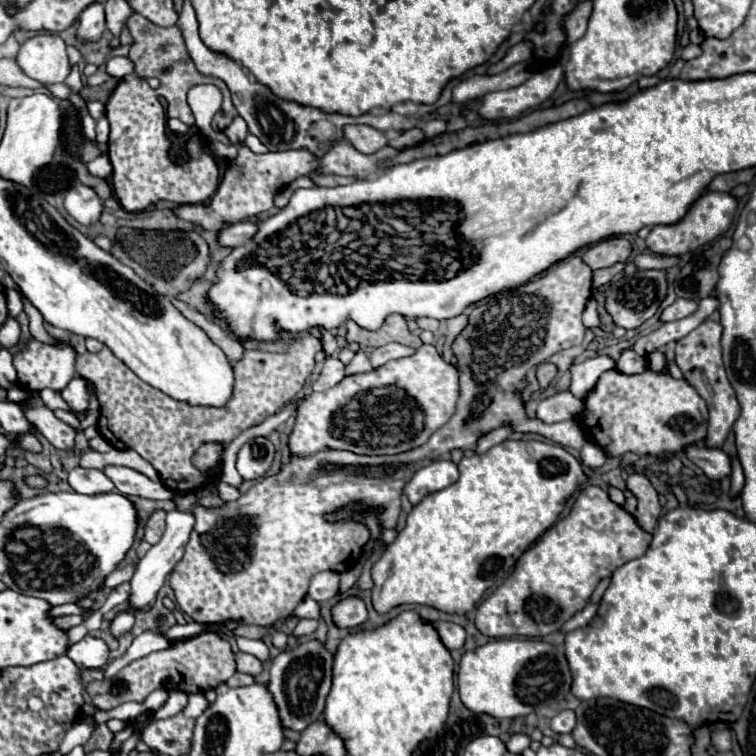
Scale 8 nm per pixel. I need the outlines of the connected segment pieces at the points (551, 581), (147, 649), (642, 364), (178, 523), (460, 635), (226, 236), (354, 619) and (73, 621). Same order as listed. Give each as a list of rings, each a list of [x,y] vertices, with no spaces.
[[[586,487],[580,491],[570,515],[560,523],[554,523],[536,545],[532,545],[516,563],[512,575],[504,579],[504,583],[484,599],[476,609],[476,627],[482,635],[504,639],[504,637],[546,637],[560,629],[564,621],[568,621],[576,611],[588,605],[588,599],[600,579],[610,577],[612,571],[640,555],[648,549],[650,535],[634,521],[630,513],[626,513],[620,505],[610,501],[608,493],[600,487]]]
[[[154,633],[154,637],[136,637],[134,639],[134,643],[130,645],[130,649],[120,657],[120,659],[116,659],[116,661],[112,661],[108,667],[106,667],[106,677],[114,677],[122,667],[126,667],[130,661],[134,661],[134,659],[140,659],[140,657],[146,657],[148,653],[152,653],[152,651],[160,651],[160,649],[168,649],[170,647],[170,643],[162,637],[162,635],[158,635],[158,633]]]
[[[622,349],[616,369],[622,373],[642,373],[646,369],[646,357],[638,355],[634,349]]]
[[[170,511],[166,515],[166,531],[162,535],[162,539],[150,547],[150,551],[138,561],[138,567],[134,571],[134,577],[130,581],[132,585],[132,595],[130,595],[130,605],[134,609],[140,609],[144,605],[148,605],[152,599],[156,599],[160,587],[164,585],[166,581],[166,575],[176,567],[176,563],[182,559],[184,555],[184,547],[188,543],[188,537],[192,533],[192,527],[194,527],[194,515],[188,513],[188,511]]]
[[[440,621],[440,623],[434,623],[436,625],[436,631],[442,639],[442,643],[452,651],[452,649],[460,649],[466,641],[466,631],[464,627],[456,625],[456,623],[446,623],[446,621]]]
[[[240,221],[240,223],[234,223],[232,227],[220,231],[220,243],[228,245],[228,247],[240,247],[240,245],[248,243],[256,235],[256,231],[258,231],[256,223]]]
[[[352,595],[336,603],[336,607],[332,609],[332,619],[338,627],[358,627],[368,619],[368,611],[362,599]]]
[[[64,615],[64,617],[54,617],[54,625],[56,625],[58,629],[64,629],[64,631],[68,631],[70,627],[76,627],[80,621],[82,621],[82,619],[80,619],[78,615]]]

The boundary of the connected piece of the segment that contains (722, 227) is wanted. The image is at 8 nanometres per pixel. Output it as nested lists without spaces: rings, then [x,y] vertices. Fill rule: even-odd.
[[[706,191],[702,197],[698,197],[688,213],[672,225],[654,225],[652,231],[646,237],[646,247],[656,253],[656,255],[682,255],[688,251],[698,249],[700,245],[716,239],[720,233],[724,233],[736,213],[736,199],[730,193],[716,193],[716,191]]]

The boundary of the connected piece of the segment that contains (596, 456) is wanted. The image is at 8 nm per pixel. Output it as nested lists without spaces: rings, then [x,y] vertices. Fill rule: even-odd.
[[[588,441],[588,443],[580,449],[580,459],[582,459],[582,463],[584,463],[586,467],[598,469],[598,467],[604,465],[606,455],[604,455],[604,451],[602,451],[598,445],[594,445],[594,443]]]

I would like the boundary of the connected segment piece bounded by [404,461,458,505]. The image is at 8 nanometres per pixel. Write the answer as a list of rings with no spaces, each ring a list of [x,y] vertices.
[[[434,461],[422,467],[404,487],[406,497],[412,505],[418,505],[426,495],[440,491],[458,481],[458,467],[452,461]]]

